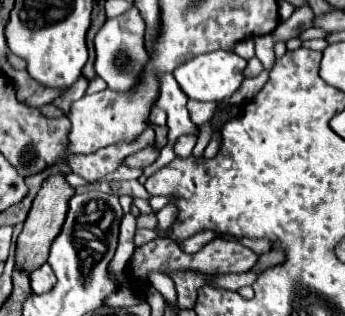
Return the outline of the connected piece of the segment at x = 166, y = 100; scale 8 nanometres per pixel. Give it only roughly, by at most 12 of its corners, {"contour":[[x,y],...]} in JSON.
{"contour":[[159,73],[157,107],[167,113],[167,145],[150,177],[175,159],[181,135],[199,133],[187,113],[187,97],[173,73]]}

